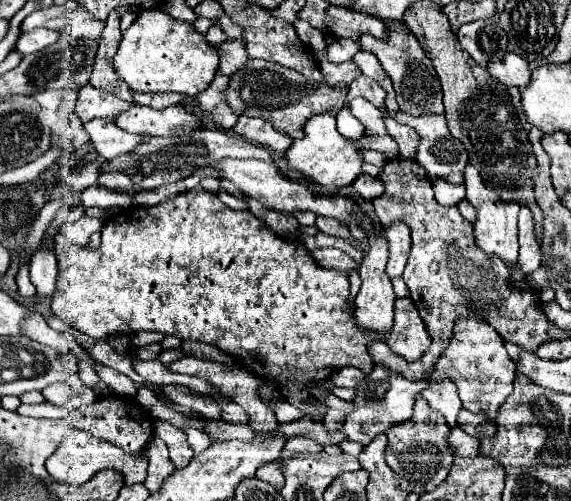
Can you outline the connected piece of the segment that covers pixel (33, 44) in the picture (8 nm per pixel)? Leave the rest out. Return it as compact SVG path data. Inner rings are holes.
M33 29L33 33L25 33L25 37L19 37L17 49L23 55L31 55L31 53L37 53L37 51L53 45L57 39L59 39L57 31L51 31L51 29Z

